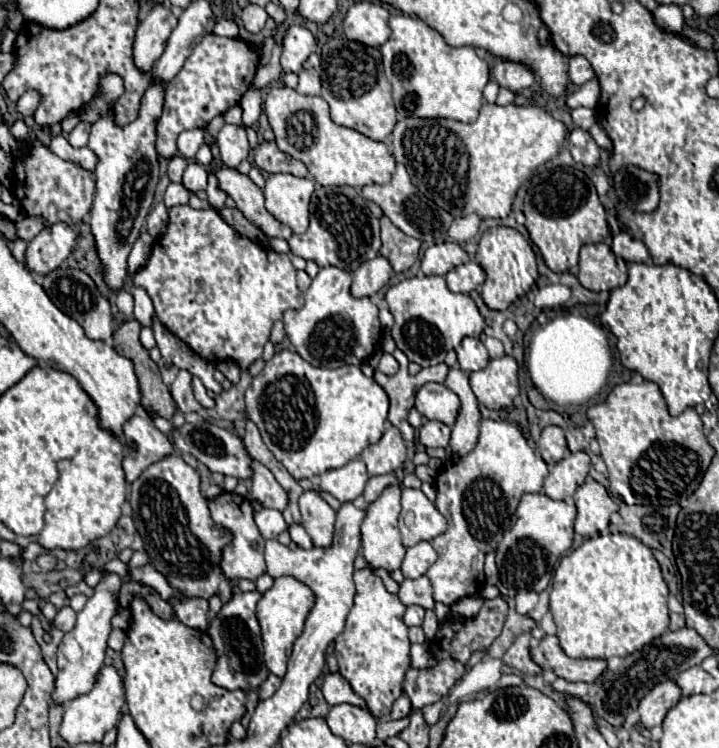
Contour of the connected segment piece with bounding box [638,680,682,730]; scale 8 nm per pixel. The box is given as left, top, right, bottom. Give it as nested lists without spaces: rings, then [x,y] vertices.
[[[660,682],[656,684],[642,700],[638,706],[638,714],[640,714],[640,724],[644,728],[652,728],[662,724],[666,712],[678,704],[678,700],[682,698],[680,688],[674,682]]]

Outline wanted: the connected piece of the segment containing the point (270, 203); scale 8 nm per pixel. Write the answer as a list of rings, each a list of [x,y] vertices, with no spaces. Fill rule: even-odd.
[[[270,174],[264,188],[266,210],[290,226],[294,234],[308,228],[308,204],[314,192],[314,180],[296,178],[292,174]]]

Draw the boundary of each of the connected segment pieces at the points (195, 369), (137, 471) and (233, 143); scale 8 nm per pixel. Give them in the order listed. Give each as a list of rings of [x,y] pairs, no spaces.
[[[154,320],[154,338],[162,352],[162,358],[166,364],[172,364],[180,370],[188,370],[190,374],[198,376],[208,390],[214,394],[222,392],[222,386],[214,380],[214,364],[204,362],[196,352],[192,352],[180,338],[176,338],[172,332],[168,332],[158,320]]]
[[[132,416],[124,426],[124,438],[126,442],[136,444],[136,450],[128,452],[122,462],[128,484],[132,484],[150,464],[160,462],[176,452],[168,436],[160,432],[146,416]]]
[[[226,124],[216,136],[216,140],[220,146],[220,158],[230,168],[236,168],[250,154],[250,144],[248,144],[244,126]]]

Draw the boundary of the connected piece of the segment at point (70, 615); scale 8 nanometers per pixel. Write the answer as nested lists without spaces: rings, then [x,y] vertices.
[[[70,606],[60,608],[60,610],[58,610],[58,614],[54,616],[52,624],[54,624],[58,630],[62,630],[62,632],[72,630],[72,626],[74,626],[74,610],[72,610]]]

